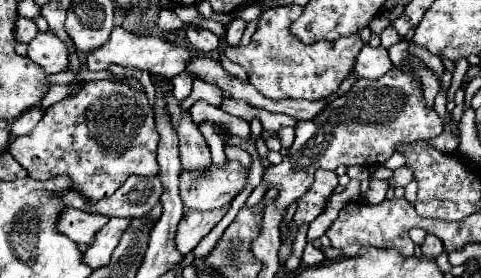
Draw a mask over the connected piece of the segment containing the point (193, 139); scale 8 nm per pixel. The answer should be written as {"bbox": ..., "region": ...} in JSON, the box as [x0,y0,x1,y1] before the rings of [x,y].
{"bbox":[165,94,213,172],"region":[[[173,94],[165,96],[165,102],[167,102],[169,114],[171,114],[173,128],[179,134],[179,150],[181,150],[183,170],[191,170],[191,172],[193,170],[197,170],[197,172],[209,170],[209,166],[213,164],[211,162],[211,152],[209,152],[209,148],[205,144],[205,138],[199,132],[197,124],[191,120],[189,114],[181,112],[179,102],[175,100]]]}

